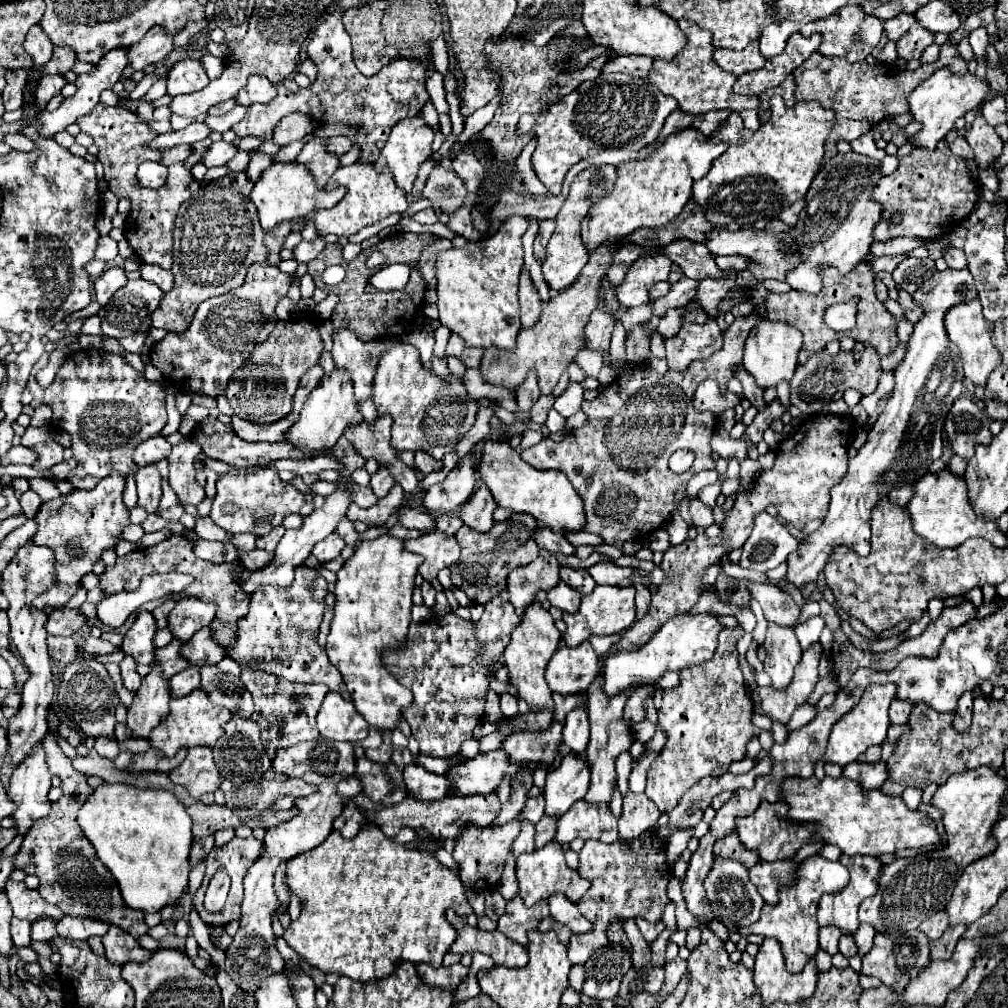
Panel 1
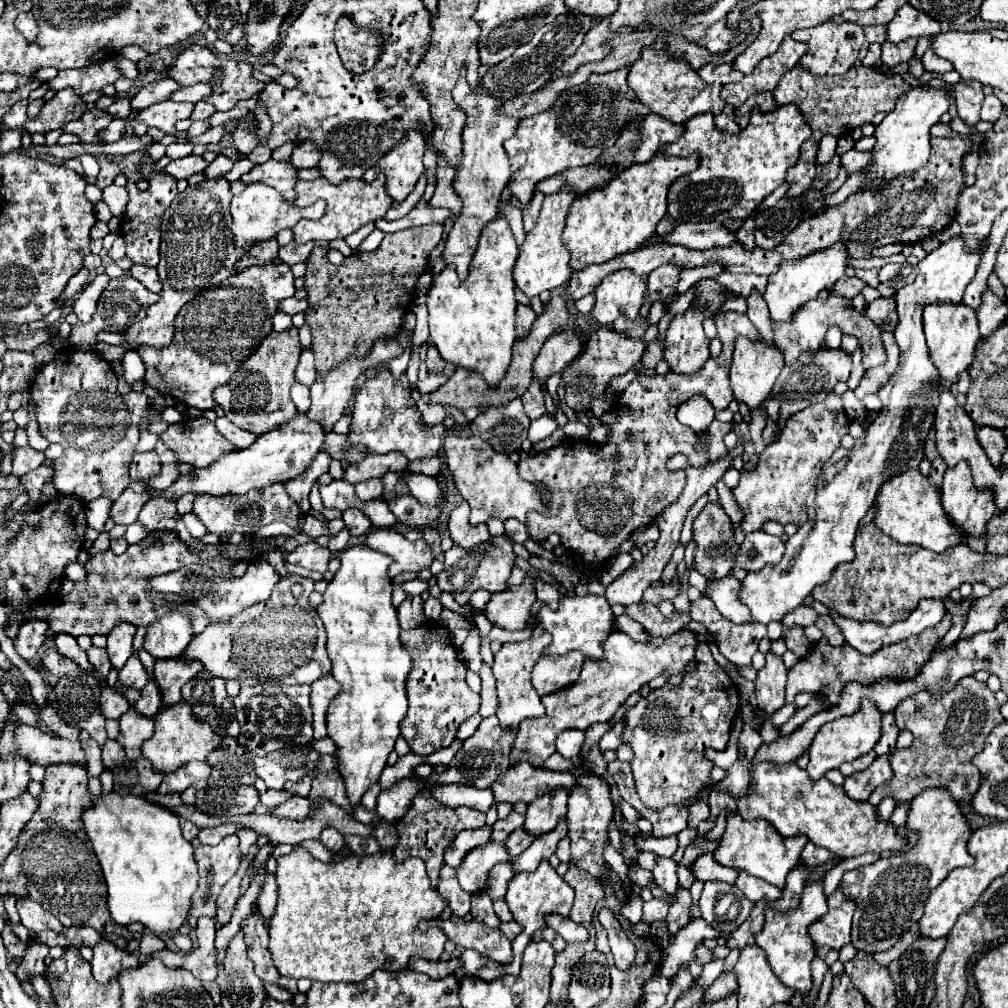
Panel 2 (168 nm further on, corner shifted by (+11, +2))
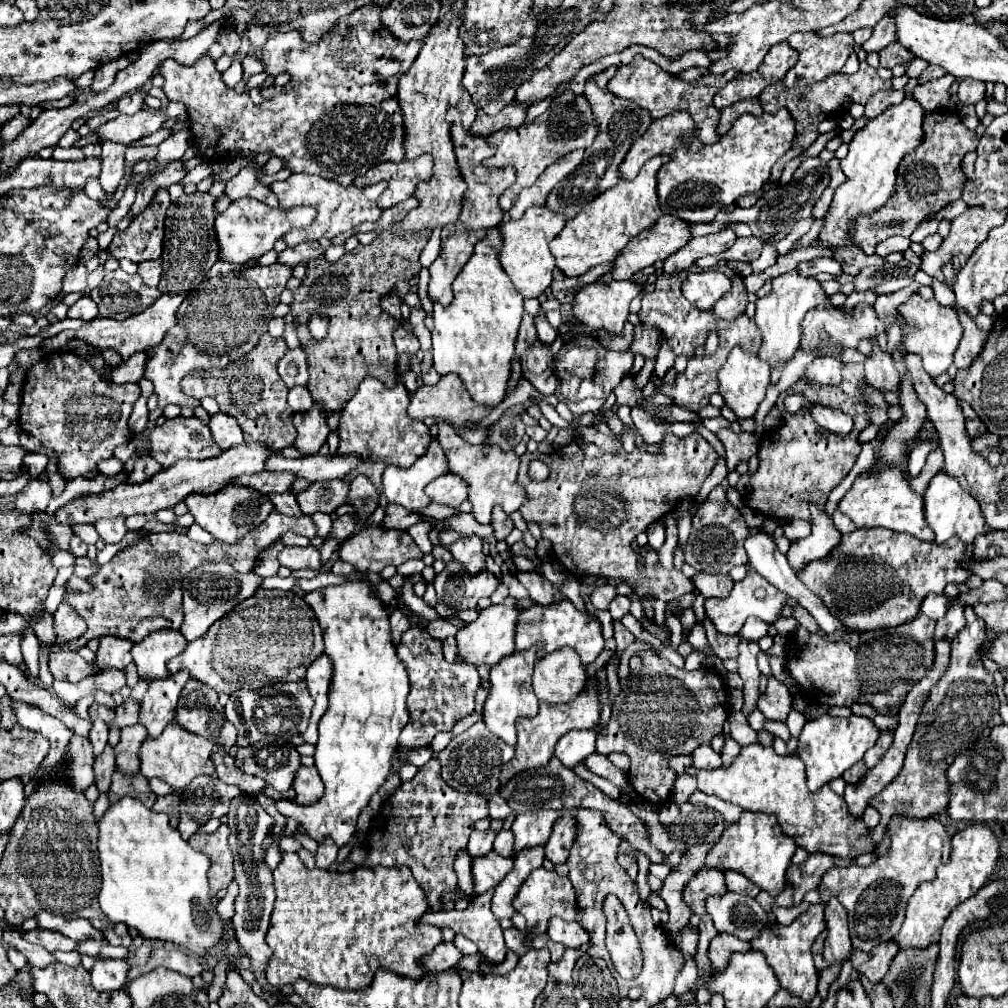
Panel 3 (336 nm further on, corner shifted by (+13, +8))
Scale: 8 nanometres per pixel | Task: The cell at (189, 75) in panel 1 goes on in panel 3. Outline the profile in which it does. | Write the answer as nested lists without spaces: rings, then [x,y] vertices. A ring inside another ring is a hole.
[[[137,89],[133,95],[125,95],[117,101],[117,111],[125,113],[125,115],[133,115],[137,111],[141,111],[141,107],[145,105],[145,91]]]

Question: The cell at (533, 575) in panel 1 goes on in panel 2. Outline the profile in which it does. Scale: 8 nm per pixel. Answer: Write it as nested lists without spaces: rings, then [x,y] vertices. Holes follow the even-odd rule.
[[[525,575],[525,581],[519,587],[493,593],[491,601],[483,609],[493,627],[501,627],[507,631],[519,631],[527,627],[531,619],[531,605],[535,603],[533,581],[533,575]]]

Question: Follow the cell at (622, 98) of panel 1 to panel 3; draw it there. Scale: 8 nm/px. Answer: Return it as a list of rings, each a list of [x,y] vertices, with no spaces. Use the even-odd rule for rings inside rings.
[[[565,91],[563,95],[555,97],[551,101],[551,107],[543,115],[539,115],[533,123],[519,125],[519,127],[505,127],[505,129],[489,135],[487,141],[497,147],[497,153],[493,157],[485,159],[483,163],[487,167],[513,165],[517,171],[517,181],[507,191],[503,191],[503,195],[499,197],[501,209],[509,211],[511,205],[517,201],[517,195],[521,193],[521,189],[533,185],[535,179],[551,163],[555,163],[557,159],[561,159],[563,155],[575,151],[575,149],[591,147],[595,137],[597,137],[597,119],[593,115],[593,109],[589,107],[589,101],[585,99],[585,95],[575,95],[573,91]]]

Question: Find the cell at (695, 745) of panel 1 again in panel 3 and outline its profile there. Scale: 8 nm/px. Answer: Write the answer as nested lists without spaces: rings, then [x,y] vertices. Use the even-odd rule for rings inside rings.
[[[639,651],[643,659],[643,667],[637,673],[631,673],[629,681],[621,681],[623,693],[617,697],[613,705],[613,715],[607,727],[597,735],[597,753],[609,755],[611,751],[623,751],[631,757],[629,781],[637,795],[643,801],[653,805],[667,803],[671,799],[671,789],[675,785],[677,773],[669,767],[669,759],[677,755],[691,755],[695,747],[703,743],[711,743],[713,737],[721,735],[723,723],[729,717],[727,713],[727,687],[725,681],[711,669],[683,671],[675,669],[669,661],[659,659],[653,651]]]

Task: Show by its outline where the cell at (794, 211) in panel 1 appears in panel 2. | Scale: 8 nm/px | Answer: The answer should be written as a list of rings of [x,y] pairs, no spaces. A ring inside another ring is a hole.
[[[795,65],[795,69],[787,71],[773,91],[775,105],[779,105],[779,107],[787,105],[787,103],[797,105],[797,109],[803,113],[807,125],[813,131],[811,139],[803,143],[797,163],[787,171],[787,181],[791,183],[793,195],[803,193],[811,185],[811,179],[815,177],[817,145],[823,135],[827,135],[827,133],[845,135],[845,133],[851,133],[855,127],[871,123],[875,113],[893,111],[895,101],[905,91],[909,91],[909,83],[905,79],[901,79],[899,75],[887,77],[887,75],[879,73],[877,69],[863,67],[863,65],[851,67],[845,75],[839,75],[839,77],[811,77],[811,73],[807,73],[799,65]]]

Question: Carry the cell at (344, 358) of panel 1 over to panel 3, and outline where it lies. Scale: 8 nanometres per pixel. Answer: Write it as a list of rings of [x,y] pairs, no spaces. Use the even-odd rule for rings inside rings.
[[[313,403],[313,407],[305,413],[295,413],[293,425],[297,429],[295,447],[305,455],[317,453],[319,447],[327,441],[329,425],[327,425],[325,407],[321,407],[321,403]]]

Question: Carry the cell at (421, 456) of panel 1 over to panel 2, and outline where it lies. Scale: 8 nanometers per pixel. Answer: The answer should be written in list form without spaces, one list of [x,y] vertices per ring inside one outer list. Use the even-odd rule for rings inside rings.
[[[385,453],[385,455],[367,455],[363,461],[359,463],[351,463],[345,469],[343,479],[347,479],[349,483],[359,483],[359,481],[367,481],[373,477],[383,477],[387,471],[403,471],[407,467],[407,457],[399,457],[399,453]]]

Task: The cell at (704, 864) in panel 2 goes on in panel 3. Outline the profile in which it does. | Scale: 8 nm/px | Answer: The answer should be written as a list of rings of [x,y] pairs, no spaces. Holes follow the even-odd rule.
[[[701,867],[685,885],[683,899],[691,907],[691,911],[703,915],[705,913],[705,897],[709,895],[725,895],[725,871],[717,871],[713,867]]]

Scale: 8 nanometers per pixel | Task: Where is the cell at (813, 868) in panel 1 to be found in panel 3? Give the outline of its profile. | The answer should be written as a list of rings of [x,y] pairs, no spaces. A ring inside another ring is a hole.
[[[811,905],[809,911],[801,913],[791,925],[775,923],[773,927],[765,927],[765,931],[761,931],[761,935],[757,935],[757,939],[753,939],[753,949],[759,949],[765,953],[781,987],[791,991],[793,995],[801,997],[805,1003],[809,1003],[813,999],[813,995],[817,993],[817,969],[813,965],[811,945],[823,929],[825,929],[823,907]]]

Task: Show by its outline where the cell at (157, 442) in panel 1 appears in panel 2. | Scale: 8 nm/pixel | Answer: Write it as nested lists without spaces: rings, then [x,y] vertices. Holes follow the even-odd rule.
[[[155,451],[135,453],[131,461],[131,481],[149,481],[161,471],[161,461]]]

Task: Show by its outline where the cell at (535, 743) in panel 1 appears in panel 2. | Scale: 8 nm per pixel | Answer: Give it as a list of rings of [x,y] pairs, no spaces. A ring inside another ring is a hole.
[[[613,631],[611,637],[607,637],[607,641],[603,643],[603,661],[585,661],[579,681],[571,685],[571,689],[563,689],[563,693],[551,693],[541,699],[545,707],[543,717],[521,721],[517,739],[511,749],[511,761],[529,761],[533,767],[541,767],[545,759],[555,753],[555,739],[561,731],[587,731],[595,723],[609,721],[631,693],[639,691],[641,685],[649,683],[659,673],[683,673],[685,665],[695,657],[695,647],[695,633],[689,631],[675,633],[667,639],[651,635],[651,639],[645,643],[633,641],[623,631]]]

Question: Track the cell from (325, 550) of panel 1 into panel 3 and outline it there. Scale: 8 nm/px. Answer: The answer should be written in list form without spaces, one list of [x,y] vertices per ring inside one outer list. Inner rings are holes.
[[[313,545],[285,547],[279,553],[279,563],[291,569],[321,569],[321,555],[319,549]]]

